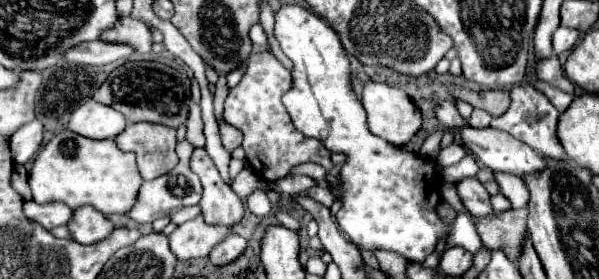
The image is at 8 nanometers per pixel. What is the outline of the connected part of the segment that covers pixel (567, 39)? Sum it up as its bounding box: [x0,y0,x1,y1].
[552,26,580,54]

